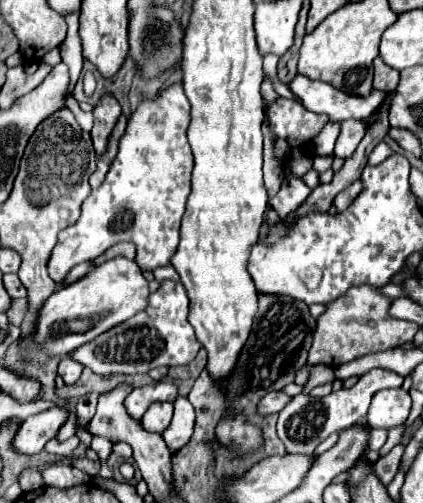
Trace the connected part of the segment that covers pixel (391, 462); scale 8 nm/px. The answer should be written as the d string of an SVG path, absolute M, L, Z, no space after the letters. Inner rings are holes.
M397 444L387 456L383 456L383 458L379 458L375 462L373 474L379 476L379 480L383 482L383 486L387 486L393 480L393 476L397 474L397 468L399 468L399 462L401 462L403 452L405 452L405 446L403 444Z

